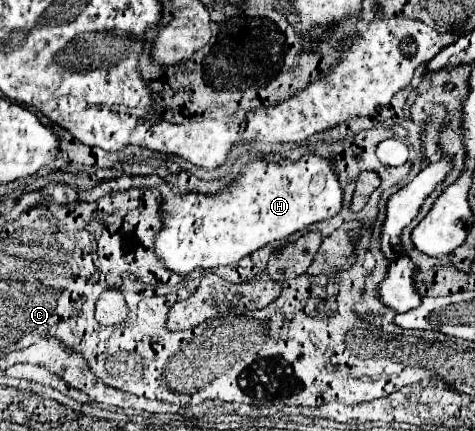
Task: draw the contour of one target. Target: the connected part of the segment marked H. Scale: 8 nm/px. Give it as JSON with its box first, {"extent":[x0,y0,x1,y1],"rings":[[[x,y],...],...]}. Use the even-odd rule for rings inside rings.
{"extent":[155,153,343,273],"rings":[[[305,153],[297,161],[281,159],[267,161],[255,159],[241,167],[233,181],[219,195],[187,195],[179,203],[163,203],[163,213],[169,215],[165,227],[161,229],[155,251],[163,265],[175,273],[191,273],[197,269],[211,269],[221,265],[237,263],[239,259],[267,247],[273,241],[281,241],[297,231],[309,229],[311,225],[335,217],[343,209],[343,189],[335,171],[335,157],[323,157],[317,153]]]}

